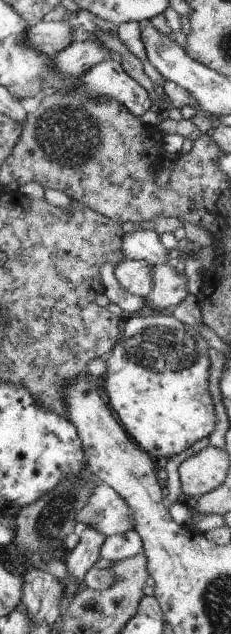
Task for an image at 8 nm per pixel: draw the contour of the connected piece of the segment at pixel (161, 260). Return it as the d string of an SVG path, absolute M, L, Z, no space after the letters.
M135 229L124 233L120 241L123 260L143 260L149 266L164 264L167 261L167 250L159 242L159 236L153 230Z

